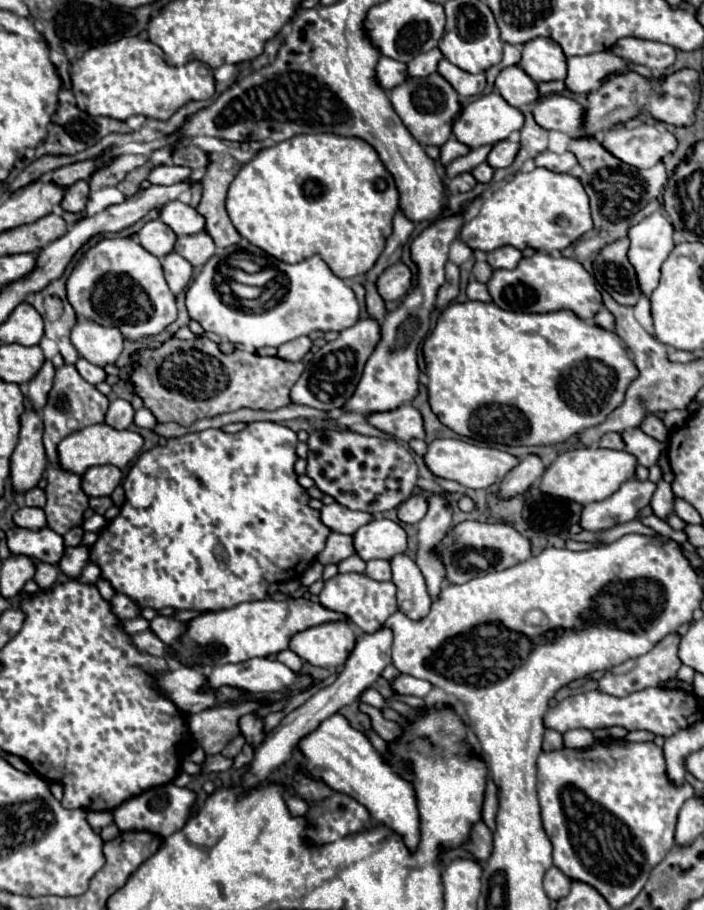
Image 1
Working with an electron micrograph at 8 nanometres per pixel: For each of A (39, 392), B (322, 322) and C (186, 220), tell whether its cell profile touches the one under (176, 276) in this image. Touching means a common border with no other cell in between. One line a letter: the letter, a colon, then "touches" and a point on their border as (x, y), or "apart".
A: apart
B: touches (190, 282)
C: apart

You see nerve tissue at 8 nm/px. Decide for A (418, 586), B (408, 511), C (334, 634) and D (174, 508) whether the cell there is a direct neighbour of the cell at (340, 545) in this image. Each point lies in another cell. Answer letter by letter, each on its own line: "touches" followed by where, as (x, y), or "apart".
A: apart
B: apart
C: apart
D: touches (324, 545)

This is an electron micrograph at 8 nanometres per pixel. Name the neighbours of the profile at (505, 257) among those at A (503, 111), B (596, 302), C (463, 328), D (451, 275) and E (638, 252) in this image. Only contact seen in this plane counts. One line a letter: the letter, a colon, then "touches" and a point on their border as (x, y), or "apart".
A: apart
B: touches (509, 269)
C: apart
D: apart
E: apart

